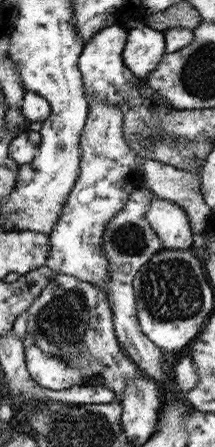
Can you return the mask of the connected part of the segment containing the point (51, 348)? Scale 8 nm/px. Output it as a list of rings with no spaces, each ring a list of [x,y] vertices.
[[[57,274],[26,314],[27,333],[35,339],[34,344],[43,353],[66,361],[69,367],[78,367],[87,386],[106,387],[122,400],[126,383],[143,376],[116,338],[110,301],[100,287],[71,275]]]

